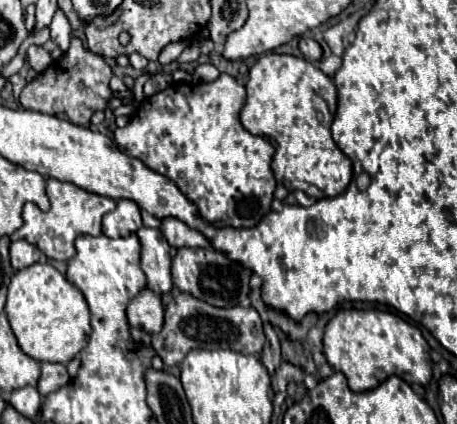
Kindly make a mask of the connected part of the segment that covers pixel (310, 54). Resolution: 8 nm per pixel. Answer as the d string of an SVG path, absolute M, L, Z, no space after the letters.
M301 38L299 40L299 50L303 52L303 56L309 60L309 62L317 62L323 54L321 46L313 40L313 38Z

